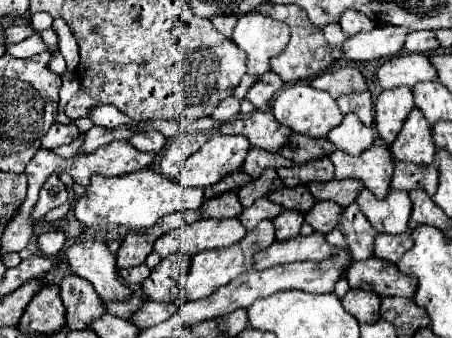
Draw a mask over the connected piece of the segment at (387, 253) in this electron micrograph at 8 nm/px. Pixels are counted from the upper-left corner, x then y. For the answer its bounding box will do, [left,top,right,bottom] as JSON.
[375,233,411,263]

